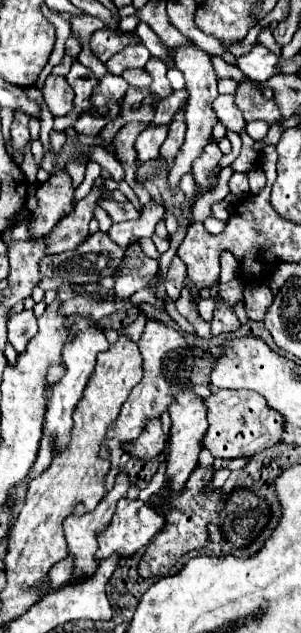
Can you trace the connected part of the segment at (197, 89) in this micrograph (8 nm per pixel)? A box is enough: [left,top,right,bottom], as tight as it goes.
[168,43,218,189]

